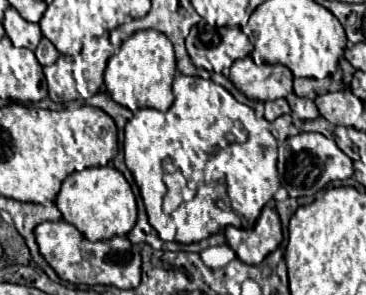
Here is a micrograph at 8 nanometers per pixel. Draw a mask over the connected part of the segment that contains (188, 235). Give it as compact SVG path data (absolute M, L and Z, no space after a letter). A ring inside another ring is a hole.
M179 73L175 75L173 83L175 101L165 113L155 109L139 109L125 125L125 165L139 187L151 227L163 241L179 243L197 243L213 233L223 233L227 225L251 229L265 203L273 199L275 191L279 189L277 141L269 131L269 121L265 117L257 117L251 107L239 103L227 89L209 79L187 77ZM169 167L173 167L173 171L181 171L189 181L189 187L197 193L189 203L183 203L177 211L165 215L161 211L161 175L169 171Z

